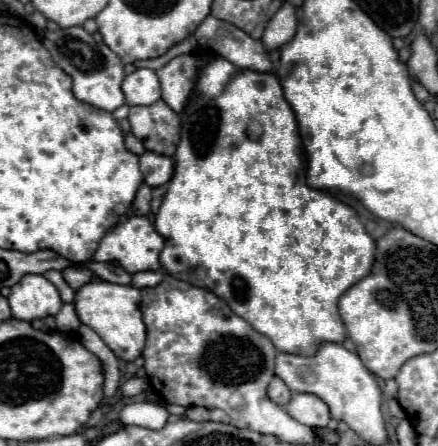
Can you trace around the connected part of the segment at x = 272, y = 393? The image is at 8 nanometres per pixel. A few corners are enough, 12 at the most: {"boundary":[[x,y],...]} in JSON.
{"boundary":[[274,377],[268,387],[268,397],[274,403],[286,407],[292,399],[280,377]]}

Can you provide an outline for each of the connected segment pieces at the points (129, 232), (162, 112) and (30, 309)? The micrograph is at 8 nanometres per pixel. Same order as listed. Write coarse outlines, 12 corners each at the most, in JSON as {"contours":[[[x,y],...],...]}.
{"contours":[[[134,215],[100,241],[96,261],[160,271],[164,237]],[[162,99],[130,107],[128,121],[146,151],[174,155],[180,117]],[[24,275],[8,301],[22,321],[58,315],[64,305],[44,275]]]}

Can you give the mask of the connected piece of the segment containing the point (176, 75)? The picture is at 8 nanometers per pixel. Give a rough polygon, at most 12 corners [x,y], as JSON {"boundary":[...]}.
{"boundary":[[198,55],[156,71],[162,99],[178,113],[196,81]]}

